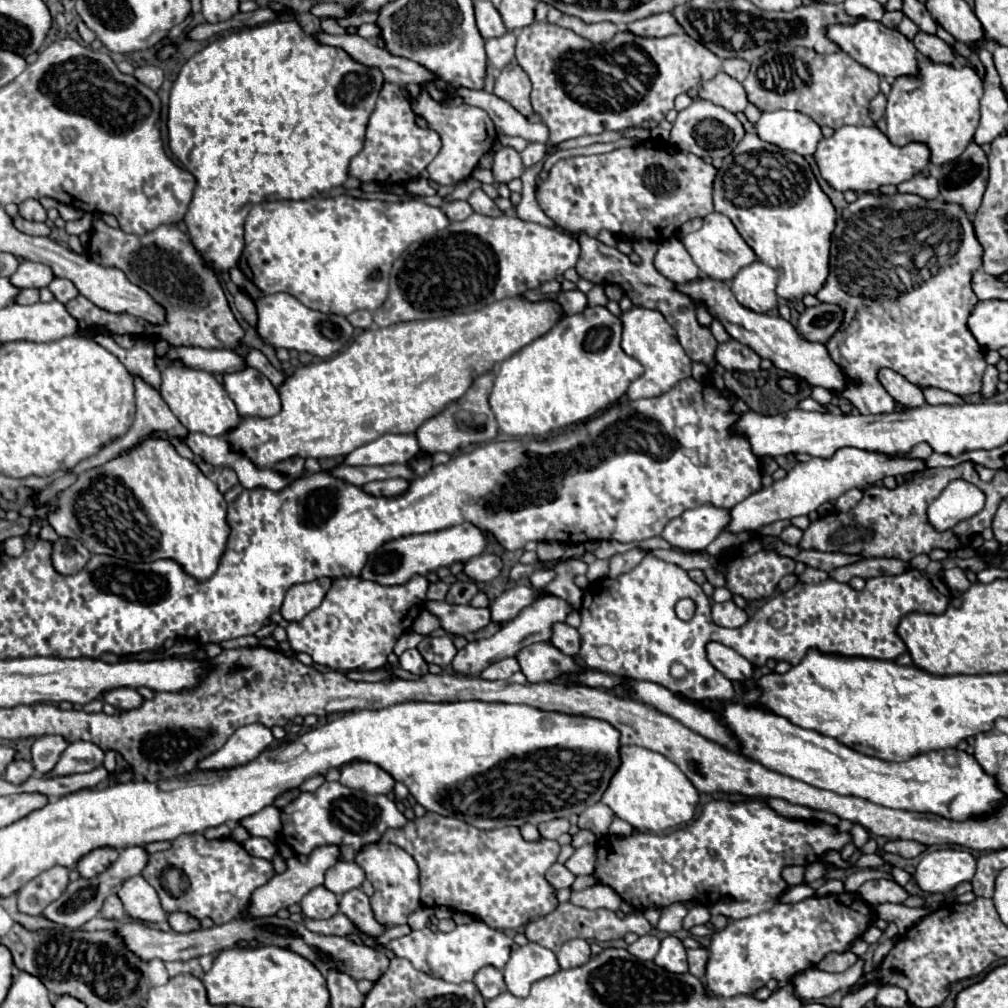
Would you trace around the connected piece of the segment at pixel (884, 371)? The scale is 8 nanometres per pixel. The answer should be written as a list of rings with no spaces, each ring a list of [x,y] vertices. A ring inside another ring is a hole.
[[[881,368],[877,378],[883,384],[883,388],[893,396],[893,400],[899,402],[903,408],[917,408],[917,406],[925,404],[921,390],[915,384],[907,382],[901,374],[897,374],[889,368]]]

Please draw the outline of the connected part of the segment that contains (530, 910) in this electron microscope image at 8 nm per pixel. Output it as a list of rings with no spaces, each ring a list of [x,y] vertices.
[[[425,812],[425,816],[415,816],[399,830],[389,828],[379,842],[391,842],[409,852],[421,870],[421,902],[423,906],[449,906],[451,910],[465,912],[473,918],[483,920],[495,930],[517,930],[527,922],[547,916],[557,908],[555,888],[545,880],[545,872],[557,862],[559,844],[555,840],[539,838],[533,842],[523,840],[519,828],[505,826],[497,830],[479,830],[463,820],[447,818],[435,812]]]

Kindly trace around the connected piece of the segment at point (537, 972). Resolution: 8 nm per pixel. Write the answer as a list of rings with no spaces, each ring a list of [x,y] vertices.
[[[535,942],[521,946],[511,952],[509,962],[503,968],[507,990],[513,996],[527,996],[533,982],[551,976],[559,970],[557,956]]]

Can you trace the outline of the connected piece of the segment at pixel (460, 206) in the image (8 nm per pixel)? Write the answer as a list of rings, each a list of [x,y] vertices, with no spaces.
[[[455,200],[455,202],[449,202],[445,206],[441,206],[443,212],[447,214],[447,218],[451,222],[457,222],[457,220],[465,220],[469,216],[469,204],[465,200]]]

